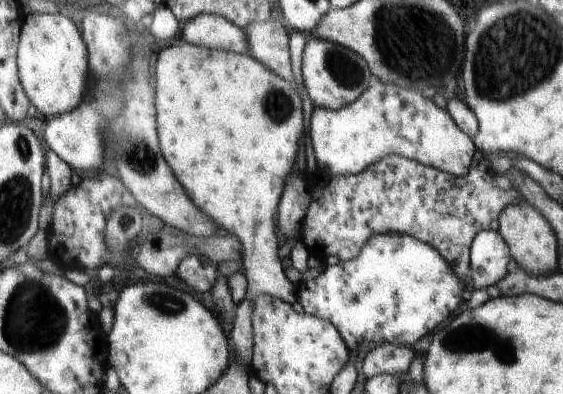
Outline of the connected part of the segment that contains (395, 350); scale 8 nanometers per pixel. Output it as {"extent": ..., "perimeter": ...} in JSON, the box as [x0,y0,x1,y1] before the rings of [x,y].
{"extent":[362,344,416,378],"perimeter":[[[378,344],[368,351],[362,360],[362,373],[366,378],[374,377],[376,374],[398,376],[403,371],[409,370],[414,358],[416,358],[416,353],[410,346]]]}

